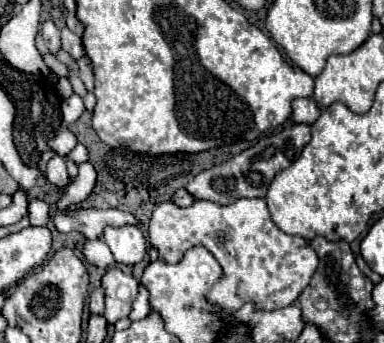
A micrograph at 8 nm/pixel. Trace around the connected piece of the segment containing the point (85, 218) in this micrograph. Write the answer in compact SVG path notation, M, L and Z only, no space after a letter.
M89 208L89 210L67 210L67 212L55 212L55 228L59 232L68 233L71 230L77 230L81 234L85 234L89 240L97 240L103 236L103 230L107 226L137 226L139 220L123 210L117 208L109 208L109 210L97 210L97 208Z

